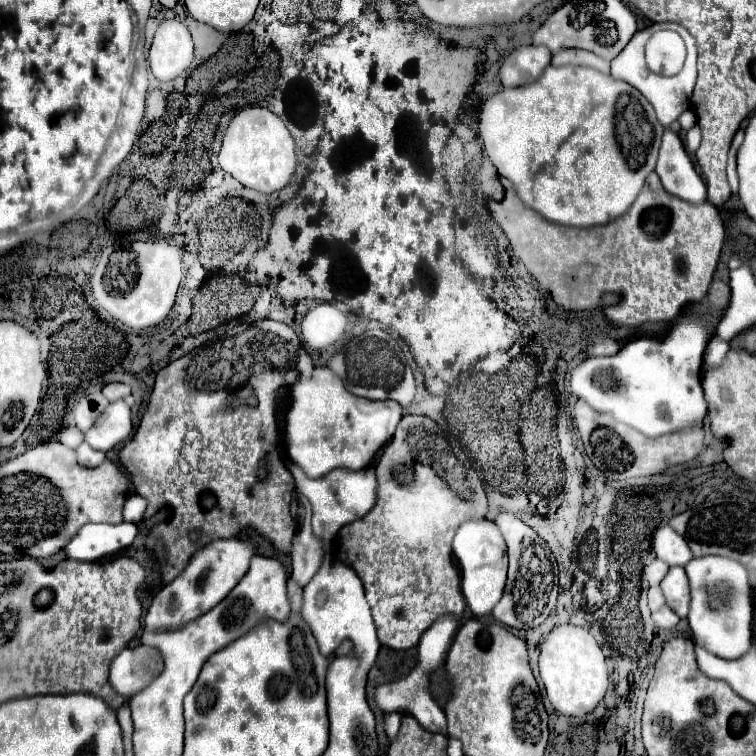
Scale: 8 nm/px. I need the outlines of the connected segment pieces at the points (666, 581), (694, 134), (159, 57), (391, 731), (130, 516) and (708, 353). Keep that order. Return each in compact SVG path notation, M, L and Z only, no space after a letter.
M681 566L669 568L667 576L661 582L661 590L665 594L667 606L679 614L679 618L687 618L689 604L691 604L691 588Z
M695 125L686 133L685 145L687 151L689 153L695 152L699 148L701 140L702 140L701 130L698 125Z
M165 20L159 24L151 50L151 72L157 80L175 80L193 62L193 42L187 26L179 20Z
M395 712L395 714L387 714L385 716L385 722L383 722L383 730L385 730L385 736L389 742L395 740L397 732L399 732L399 724L401 724L401 716Z
M131 494L127 496L127 502L125 502L125 510L123 510L123 520L125 522L141 522L143 520L143 514L145 514L145 508L147 508L147 500L141 498L139 494Z
M711 338L707 350L705 350L705 356L703 356L703 372L709 372L717 366L721 366L721 362L725 360L725 354L729 350L729 344L727 342L721 342L717 338Z

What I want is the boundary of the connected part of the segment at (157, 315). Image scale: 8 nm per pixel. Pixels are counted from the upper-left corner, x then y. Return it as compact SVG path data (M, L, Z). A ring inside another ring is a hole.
M133 242L125 250L103 250L91 276L93 296L103 310L133 330L161 324L173 308L183 274L179 248L169 242Z

